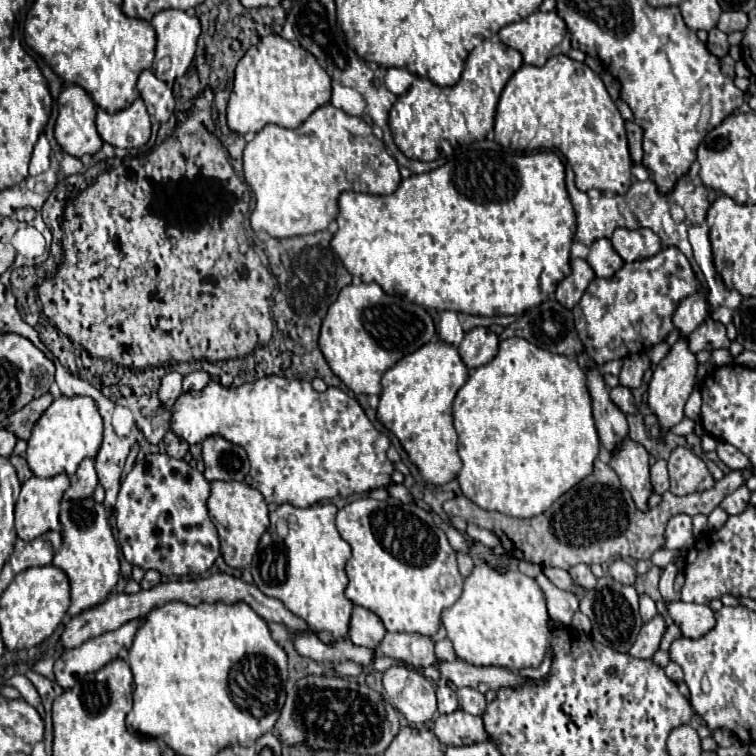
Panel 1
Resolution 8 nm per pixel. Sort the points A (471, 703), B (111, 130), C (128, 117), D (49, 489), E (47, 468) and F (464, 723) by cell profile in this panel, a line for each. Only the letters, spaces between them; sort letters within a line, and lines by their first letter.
A
B C
D
E
F

